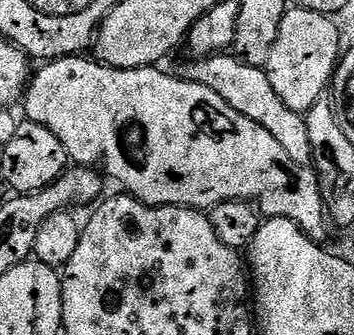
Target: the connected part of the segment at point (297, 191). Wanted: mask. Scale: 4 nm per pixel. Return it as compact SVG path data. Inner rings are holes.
M79 54L77 56L64 56L60 60L43 63L39 67L42 69L38 73L35 71L29 77L24 95L25 119L31 124L39 124L52 130L52 134L56 134L56 138L60 138L67 157L75 165L99 166L98 164L102 164L103 169L101 168L101 171L107 177L110 175L116 183L123 184L126 187L123 189L134 199L142 201L143 204L157 204L159 206L175 204L178 208L209 210L216 207L217 204L223 204L229 200L245 200L253 202L263 217L288 218L292 222L296 222L296 226L300 226L300 230L308 239L319 242L325 241L324 238L329 234L331 225L328 223L326 203L322 201L322 191L318 185L317 175L313 171L307 170L303 165L292 162L292 158L288 158L288 154L284 154L284 146L280 146L280 142L276 142L276 138L272 138L272 134L268 134L268 130L264 130L264 126L252 122L252 118L244 118L244 114L240 114L236 110L232 110L232 106L228 106L228 102L224 102L224 98L220 98L220 94L216 94L216 90L208 90L208 86L200 86L185 78L177 80L176 77L161 72L163 70L161 67L109 68L107 64L101 63L97 59L85 60L86 58L85 55Z

